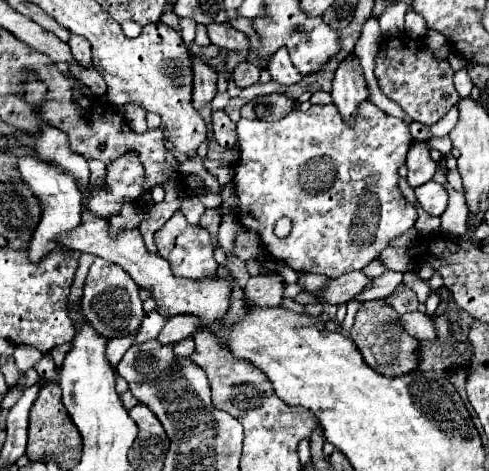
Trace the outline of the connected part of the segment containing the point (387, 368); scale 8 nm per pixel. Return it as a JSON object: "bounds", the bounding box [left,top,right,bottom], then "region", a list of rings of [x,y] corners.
{"bounds":[351,300,419,376],"region":[[[371,300],[359,308],[359,312],[355,316],[355,324],[351,328],[351,340],[357,344],[365,362],[375,372],[381,372],[387,376],[409,374],[419,366],[419,356],[417,356],[419,340],[409,336],[403,330],[399,318],[401,318],[401,314],[385,300]]]}

